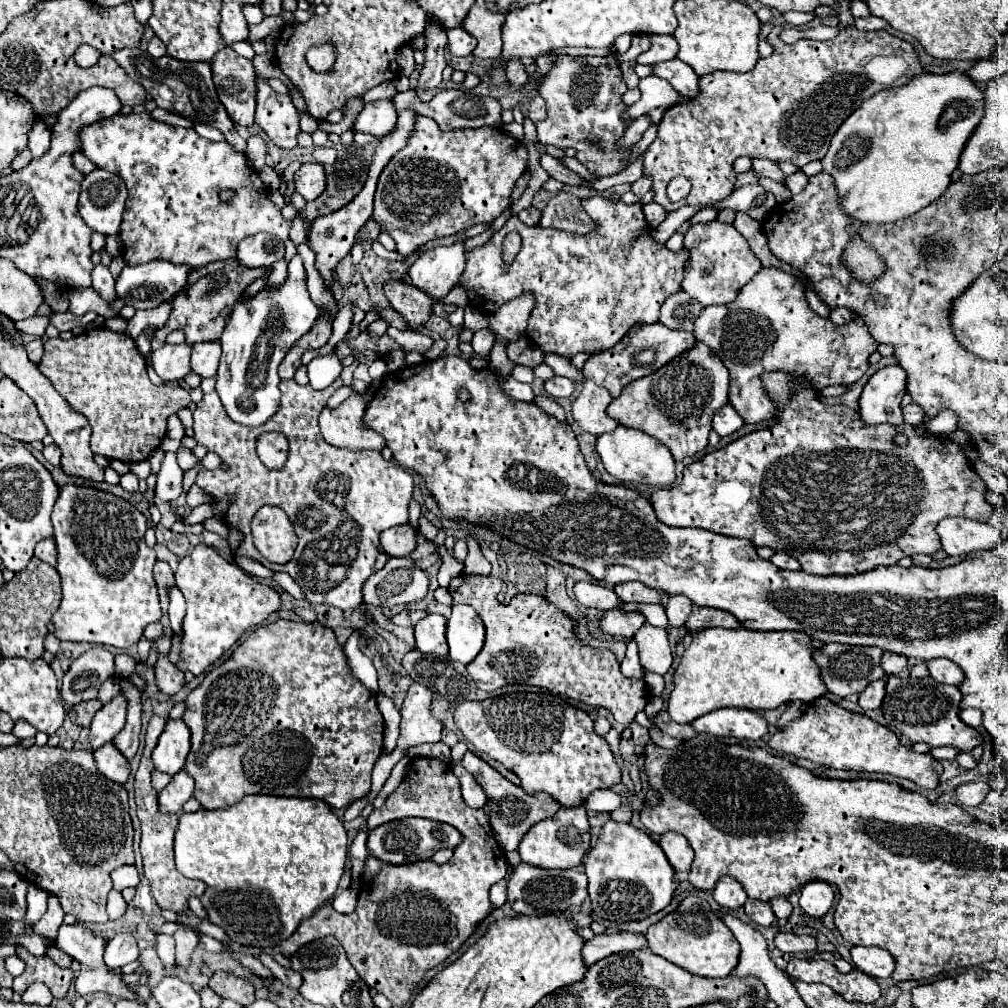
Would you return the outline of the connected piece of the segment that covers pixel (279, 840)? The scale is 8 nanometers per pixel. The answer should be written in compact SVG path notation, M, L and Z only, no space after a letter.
M246 795L242 801L238 801L232 807L226 809L214 809L214 811L194 811L194 813L182 813L180 823L176 827L176 841L174 841L174 853L176 853L176 867L178 871L188 877L188 879L200 879L208 885L206 893L202 895L202 905L208 911L208 921L220 925L232 941L238 941L240 945L250 945L250 947L260 947L260 949L270 949L282 941L286 941L300 921L308 919L318 907L322 907L338 889L338 881L344 873L346 867L346 857L348 857L348 841L346 841L346 829L340 823L340 819L334 815L334 811L318 799L300 799L300 797L272 797L272 795Z

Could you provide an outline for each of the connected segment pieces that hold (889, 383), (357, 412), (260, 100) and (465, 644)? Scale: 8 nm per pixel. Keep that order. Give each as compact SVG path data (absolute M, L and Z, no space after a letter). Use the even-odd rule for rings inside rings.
M888 365L878 369L870 381L866 383L862 397L860 397L860 415L862 421L868 425L878 425L878 423L890 423L890 425L904 425L904 417L902 417L902 397L906 393L906 371L900 365Z
M358 395L348 397L336 409L324 409L320 413L320 429L326 441L332 445L350 447L353 451L360 449L384 449L386 441L372 429L362 425L364 405Z
M258 79L256 123L280 149L294 149L300 133L300 115L292 99L270 89L264 79Z
M439 587L434 592L434 598L452 607L452 615L448 619L448 645L450 645L450 659L468 665L484 645L484 623L478 613L470 605L453 603L447 588Z

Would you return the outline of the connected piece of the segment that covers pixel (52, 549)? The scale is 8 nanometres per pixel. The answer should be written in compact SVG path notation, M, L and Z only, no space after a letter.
M50 537L50 539L44 539L44 541L40 541L38 545L36 545L36 553L34 553L38 559L42 559L42 561L46 561L46 563L50 563L52 567L56 565L56 561L58 561L58 551L56 551L56 543L54 543L54 539Z

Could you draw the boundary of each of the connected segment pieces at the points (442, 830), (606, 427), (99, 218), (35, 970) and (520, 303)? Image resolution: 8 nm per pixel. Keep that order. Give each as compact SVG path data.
M398 819L384 823L372 831L368 831L368 851L372 857L392 863L392 865L406 865L416 861L430 859L438 849L454 849L462 841L462 835L458 829L450 827L448 823L430 821L430 819Z
M584 381L580 395L572 405L574 421L588 433L600 437L602 433L610 433L618 427L618 421L606 415L606 407L610 405L612 395L606 387L596 385L594 381Z
M94 169L82 181L80 215L92 231L102 235L118 235L124 201L128 192L124 181L104 169Z
M18 945L16 947L16 955L26 963L26 969L24 973L14 978L12 989L17 993L24 993L26 987L34 981L42 981L50 987L52 995L56 999L62 999L66 997L66 991L74 979L74 973L72 969L60 969L54 961L50 961L48 957L40 957L36 961L32 961L32 955L22 947Z
M524 293L514 297L512 301L504 303L492 317L490 317L490 329L508 341L516 341L524 337L528 317L532 309L536 307L536 297L532 293Z

